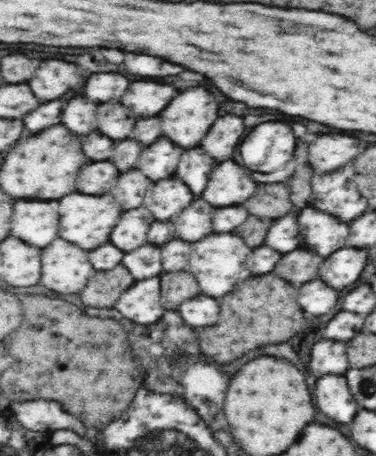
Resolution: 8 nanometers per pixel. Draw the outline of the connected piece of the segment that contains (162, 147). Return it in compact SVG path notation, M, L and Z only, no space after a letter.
M162 137L142 151L138 159L138 169L152 181L172 177L182 153L184 149L178 149L172 141L166 141L166 137Z

